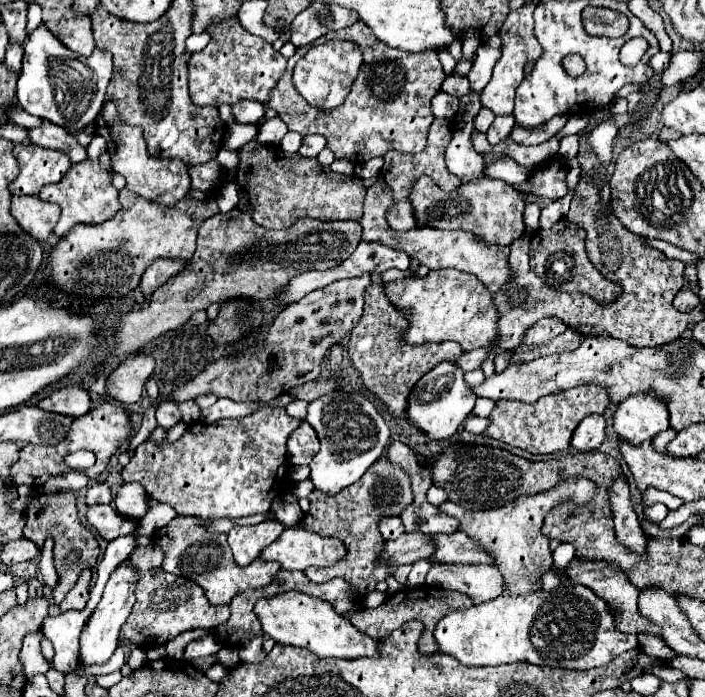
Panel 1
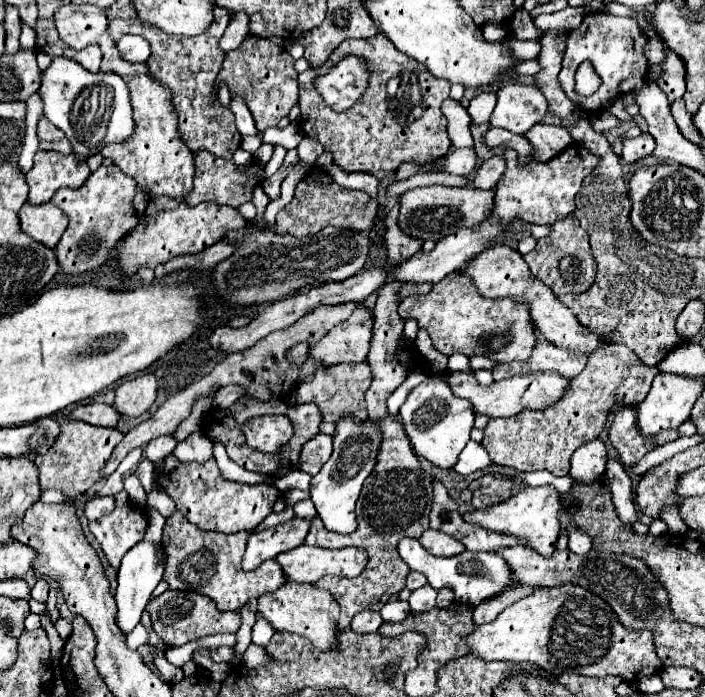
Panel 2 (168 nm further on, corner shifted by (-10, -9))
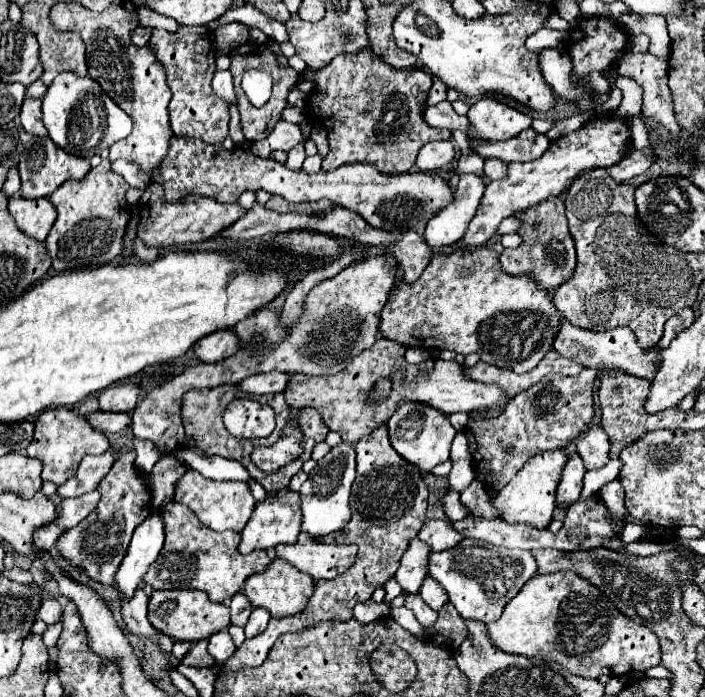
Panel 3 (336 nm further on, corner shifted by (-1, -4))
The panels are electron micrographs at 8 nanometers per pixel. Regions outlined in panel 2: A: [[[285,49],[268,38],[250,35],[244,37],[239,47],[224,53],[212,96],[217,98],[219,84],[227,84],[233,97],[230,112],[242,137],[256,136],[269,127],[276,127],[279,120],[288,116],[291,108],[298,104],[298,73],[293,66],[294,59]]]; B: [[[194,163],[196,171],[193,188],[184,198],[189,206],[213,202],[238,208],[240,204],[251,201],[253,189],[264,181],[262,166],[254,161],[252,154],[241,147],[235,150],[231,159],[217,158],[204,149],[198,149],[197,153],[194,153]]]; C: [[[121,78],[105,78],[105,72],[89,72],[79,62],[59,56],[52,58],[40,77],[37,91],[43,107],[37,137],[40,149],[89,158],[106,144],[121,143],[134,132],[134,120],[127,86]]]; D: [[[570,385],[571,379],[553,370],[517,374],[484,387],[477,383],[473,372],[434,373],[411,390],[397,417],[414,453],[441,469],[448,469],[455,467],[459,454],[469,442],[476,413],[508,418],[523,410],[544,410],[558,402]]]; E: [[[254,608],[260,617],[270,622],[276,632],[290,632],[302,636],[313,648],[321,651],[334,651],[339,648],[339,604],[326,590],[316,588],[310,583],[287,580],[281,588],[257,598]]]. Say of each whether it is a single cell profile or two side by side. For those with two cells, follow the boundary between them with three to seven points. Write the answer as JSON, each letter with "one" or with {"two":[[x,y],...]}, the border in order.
{"A":{"two":[[233,98],[238,97],[243,101],[259,133]]},"B":{"two":[[231,158],[239,166],[247,165],[253,160]]},"C":{"two":[[43,117],[63,133],[74,153]]},"D":{"two":[[443,374],[450,389],[456,395],[464,398],[476,412]]},"E":"one"}

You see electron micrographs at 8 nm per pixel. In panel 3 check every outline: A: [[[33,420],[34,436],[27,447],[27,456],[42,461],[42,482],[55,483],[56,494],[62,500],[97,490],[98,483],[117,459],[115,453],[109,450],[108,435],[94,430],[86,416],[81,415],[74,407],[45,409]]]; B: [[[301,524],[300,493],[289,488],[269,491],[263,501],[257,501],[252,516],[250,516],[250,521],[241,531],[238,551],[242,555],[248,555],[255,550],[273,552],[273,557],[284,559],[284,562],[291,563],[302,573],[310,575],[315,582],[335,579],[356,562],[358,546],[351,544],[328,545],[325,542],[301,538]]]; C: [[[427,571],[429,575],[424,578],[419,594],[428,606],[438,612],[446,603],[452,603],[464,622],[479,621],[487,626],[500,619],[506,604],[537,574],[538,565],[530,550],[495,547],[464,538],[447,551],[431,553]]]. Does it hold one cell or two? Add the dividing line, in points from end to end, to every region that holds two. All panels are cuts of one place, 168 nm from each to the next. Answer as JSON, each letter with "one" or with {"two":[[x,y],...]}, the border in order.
{"A":{"two":[[109,450],[101,454],[86,454],[79,462],[75,472],[57,486]]},"B":{"two":[[301,538],[293,543],[281,543],[273,552]]},"C":{"two":[[429,573],[446,592],[449,602]]}}

